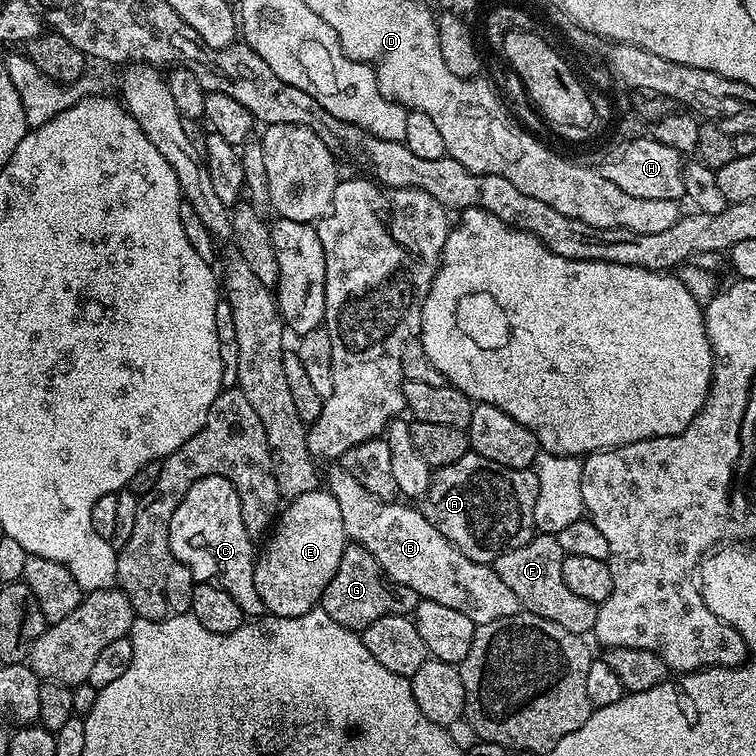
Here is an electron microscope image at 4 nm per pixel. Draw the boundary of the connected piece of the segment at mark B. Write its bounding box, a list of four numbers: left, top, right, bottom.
[326,467,521,625]

